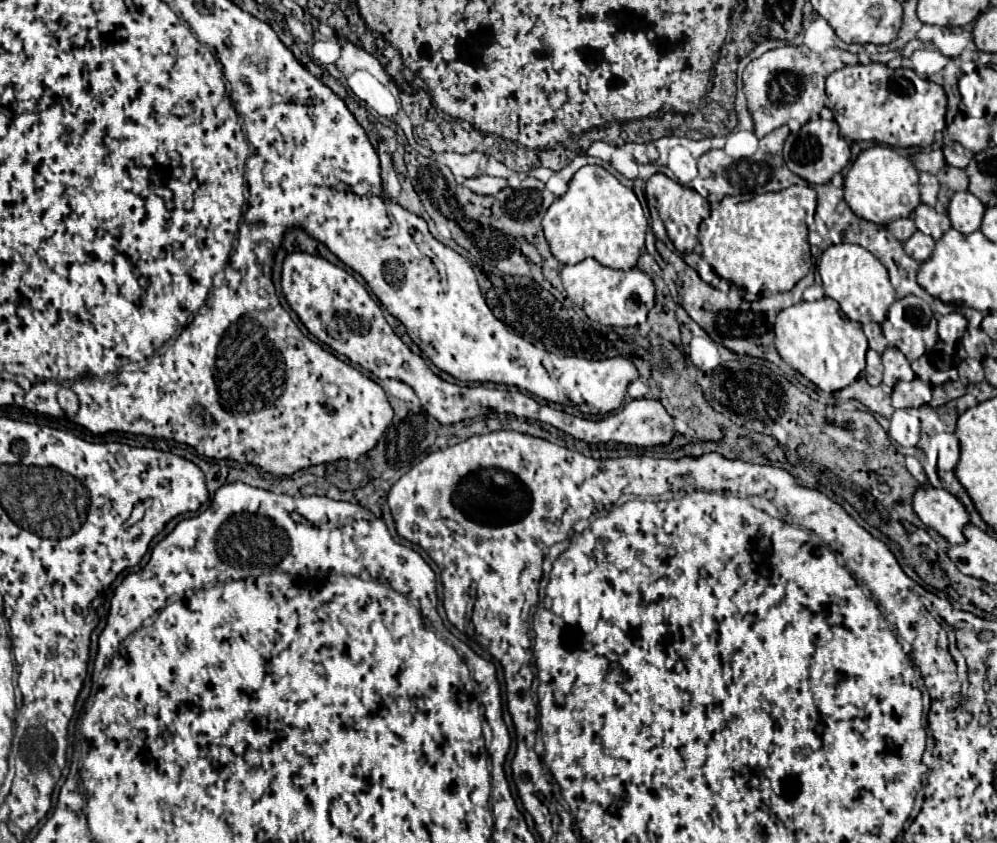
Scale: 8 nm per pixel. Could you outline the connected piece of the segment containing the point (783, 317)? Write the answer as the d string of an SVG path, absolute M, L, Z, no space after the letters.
M823 297L813 303L801 301L783 309L775 323L775 347L785 363L789 363L825 393L845 389L865 369L867 337L863 335L861 325L847 319L841 313L839 303L831 297Z

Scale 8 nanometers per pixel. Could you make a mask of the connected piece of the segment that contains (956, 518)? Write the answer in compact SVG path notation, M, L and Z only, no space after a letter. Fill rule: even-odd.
M917 487L913 493L913 509L919 519L943 535L951 545L963 543L963 525L969 523L969 515L961 501L947 489Z

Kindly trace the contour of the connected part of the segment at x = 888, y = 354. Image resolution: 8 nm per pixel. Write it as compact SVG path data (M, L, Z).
M889 347L883 353L883 367L885 367L885 373L883 373L883 383L885 385L893 387L897 381L913 381L915 379L915 373L913 373L909 361L895 347Z

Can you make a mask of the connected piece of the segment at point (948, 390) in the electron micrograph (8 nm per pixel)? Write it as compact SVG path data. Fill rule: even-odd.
M949 381L941 386L933 387L931 407L945 405L966 393L966 386L959 382Z

